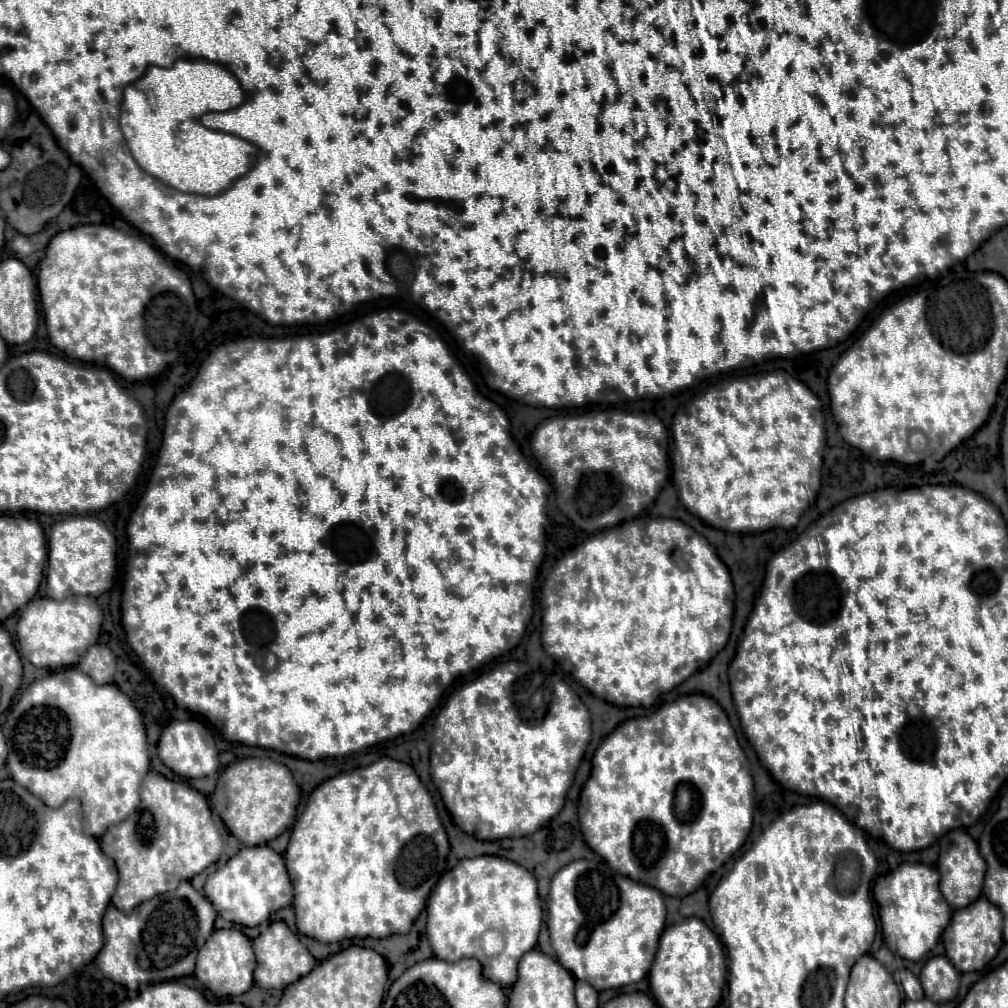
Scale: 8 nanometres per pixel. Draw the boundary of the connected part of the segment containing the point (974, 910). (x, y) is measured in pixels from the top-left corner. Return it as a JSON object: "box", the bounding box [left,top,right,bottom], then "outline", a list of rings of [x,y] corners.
{"box":[942,897,1002,971],"outline":[[[980,897],[972,905],[964,909],[956,909],[948,929],[942,935],[946,957],[956,965],[958,971],[980,971],[986,963],[990,963],[1000,945],[1002,945],[1002,913],[992,905],[986,897]]]}

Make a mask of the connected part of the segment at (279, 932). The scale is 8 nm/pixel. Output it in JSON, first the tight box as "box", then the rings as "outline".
{"box":[254,921,316,989],"outline":[[[274,921],[270,927],[254,939],[254,953],[256,953],[256,971],[254,983],[262,989],[284,989],[296,979],[304,977],[316,965],[316,959],[310,951],[300,943],[300,939],[292,933],[292,929],[284,921]]]}

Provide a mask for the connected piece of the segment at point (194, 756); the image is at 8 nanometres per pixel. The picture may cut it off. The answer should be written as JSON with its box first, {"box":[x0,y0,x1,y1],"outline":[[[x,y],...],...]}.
{"box":[158,719,220,779],"outline":[[[186,719],[186,721],[172,721],[160,735],[158,741],[158,755],[162,759],[162,763],[172,769],[174,773],[188,777],[188,779],[196,779],[196,777],[206,777],[218,771],[220,761],[218,761],[218,749],[214,743],[214,737],[210,733],[210,729],[196,719]]]}

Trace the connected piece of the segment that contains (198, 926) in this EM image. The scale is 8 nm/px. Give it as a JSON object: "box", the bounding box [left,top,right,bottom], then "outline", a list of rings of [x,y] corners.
{"box":[96,881,214,989],"outline":[[[182,881],[174,893],[144,901],[130,913],[122,913],[110,905],[104,915],[104,947],[96,957],[96,965],[106,979],[128,989],[140,983],[158,983],[190,975],[198,949],[214,931],[214,917],[214,905],[190,881]]]}

